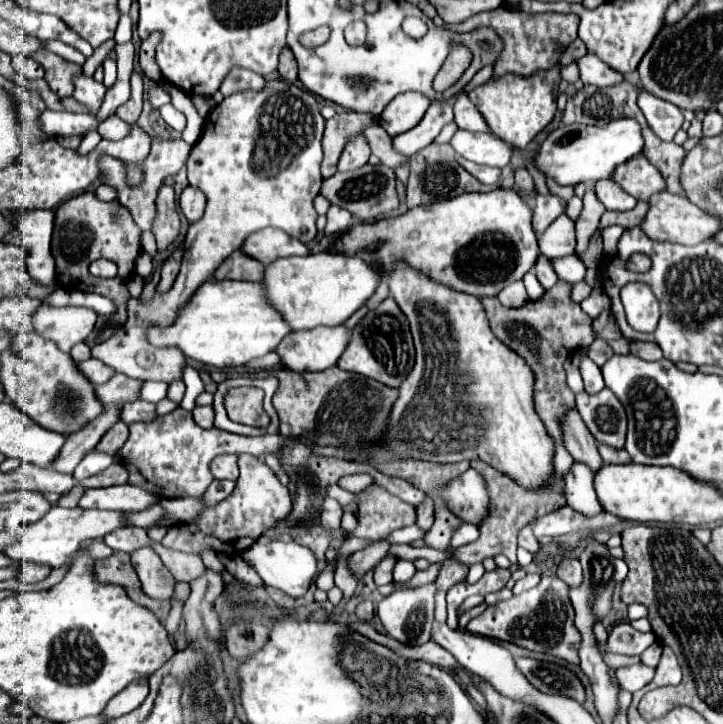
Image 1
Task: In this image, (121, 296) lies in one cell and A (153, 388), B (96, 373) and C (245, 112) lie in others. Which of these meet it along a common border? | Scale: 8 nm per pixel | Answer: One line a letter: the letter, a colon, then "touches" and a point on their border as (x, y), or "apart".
A: apart
B: apart
C: touches (126, 311)

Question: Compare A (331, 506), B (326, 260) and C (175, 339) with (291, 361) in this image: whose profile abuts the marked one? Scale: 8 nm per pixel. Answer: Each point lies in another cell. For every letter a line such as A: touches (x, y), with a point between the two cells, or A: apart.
A: apart
B: touches (316, 327)
C: touches (281, 340)

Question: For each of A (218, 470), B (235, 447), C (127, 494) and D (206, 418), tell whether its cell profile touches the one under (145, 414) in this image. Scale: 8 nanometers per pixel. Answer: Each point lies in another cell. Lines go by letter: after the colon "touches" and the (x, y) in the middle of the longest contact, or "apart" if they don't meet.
A: apart
B: touches (143, 421)
C: apart
D: apart

